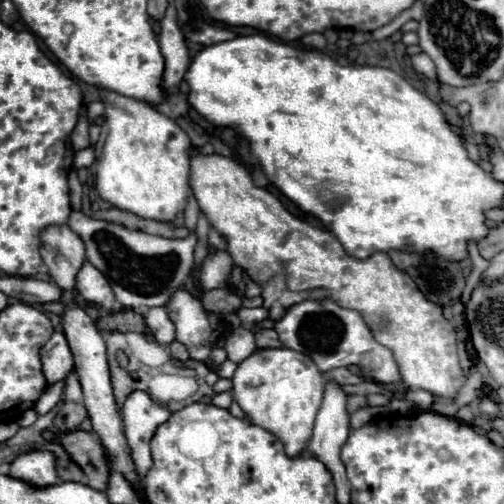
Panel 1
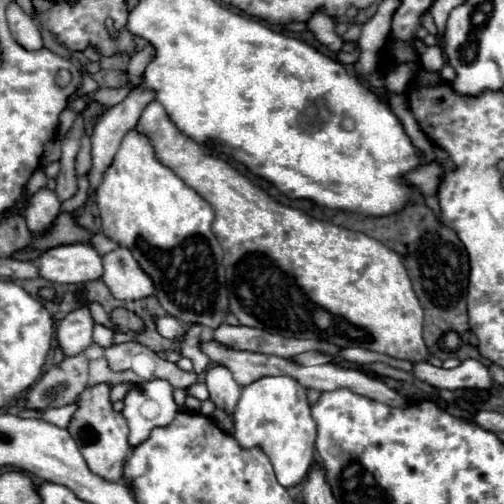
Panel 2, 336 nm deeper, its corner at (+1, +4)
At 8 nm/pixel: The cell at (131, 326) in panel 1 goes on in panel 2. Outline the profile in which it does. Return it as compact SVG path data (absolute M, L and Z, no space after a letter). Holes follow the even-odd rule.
M114 308L110 314L112 322L120 328L120 330L132 330L132 332L142 332L144 330L144 322L140 316L136 316L134 312L126 310L126 308Z

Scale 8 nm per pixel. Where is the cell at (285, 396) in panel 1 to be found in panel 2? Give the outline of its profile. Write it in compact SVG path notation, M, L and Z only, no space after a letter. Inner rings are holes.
M288 376L260 378L242 388L234 412L234 434L240 448L260 448L272 462L280 486L292 488L306 480L314 458L316 422L310 414L306 390Z

